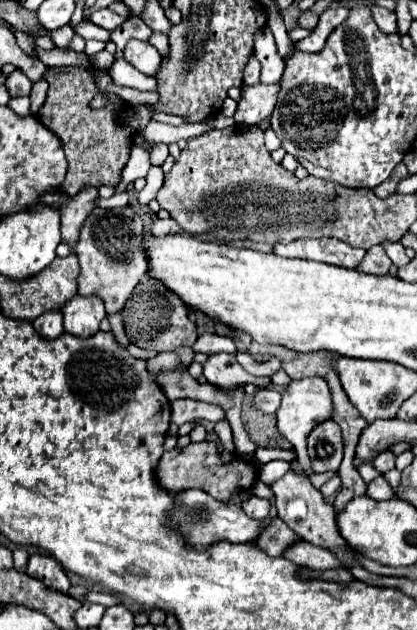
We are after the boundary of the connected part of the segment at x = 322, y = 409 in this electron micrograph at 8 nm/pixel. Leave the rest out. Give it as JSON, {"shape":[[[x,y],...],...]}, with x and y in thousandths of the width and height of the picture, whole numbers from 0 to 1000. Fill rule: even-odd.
{"shape":[[[734,598],[719,605],[700,605],[681,624],[676,624],[676,643],[662,652],[667,662],[667,684],[705,706],[710,719],[715,719],[717,735],[734,744],[739,756],[753,752],[743,738],[743,725],[736,717],[739,690],[748,687],[748,678],[758,678],[758,671],[777,671],[787,665],[796,665],[801,659],[801,643],[796,643],[796,627],[787,617],[782,602],[772,598]]]}

